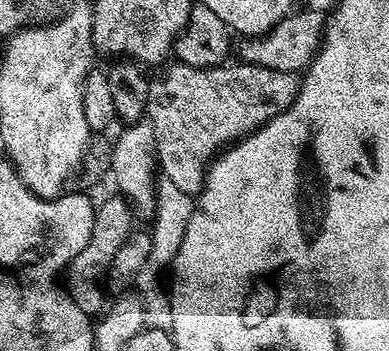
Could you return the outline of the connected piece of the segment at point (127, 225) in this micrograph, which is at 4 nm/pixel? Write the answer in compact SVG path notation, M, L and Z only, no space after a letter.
M117 198L108 199L96 207L96 220L90 241L86 241L86 249L82 249L82 253L78 253L78 257L74 257L66 268L68 295L74 301L74 305L78 305L78 309L82 309L82 313L89 317L99 316L105 310L106 291L102 284L108 274L108 266L110 261L114 261L114 253L118 253L122 241L126 241L126 237L134 230L133 208L123 198Z

